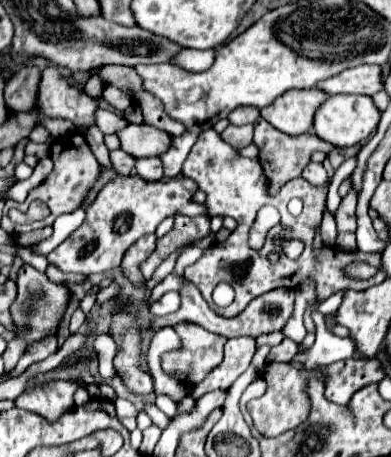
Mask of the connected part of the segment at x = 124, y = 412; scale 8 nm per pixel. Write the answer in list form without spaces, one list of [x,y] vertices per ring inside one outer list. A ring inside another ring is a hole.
[[[116,399],[114,405],[116,405],[116,413],[118,413],[120,423],[122,423],[126,429],[134,429],[134,425],[136,425],[136,415],[138,415],[136,407],[134,407],[134,405],[128,405],[126,399]],[[128,425],[132,425],[132,427],[128,427]]]

